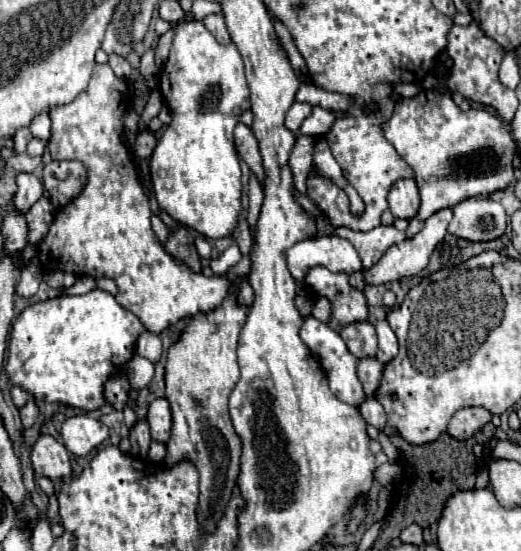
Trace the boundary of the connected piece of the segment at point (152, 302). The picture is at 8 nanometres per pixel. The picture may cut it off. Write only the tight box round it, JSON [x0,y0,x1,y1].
[18,65,236,333]

